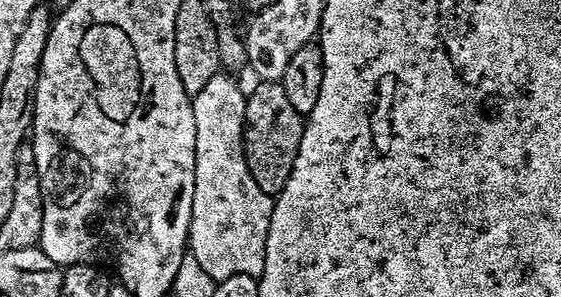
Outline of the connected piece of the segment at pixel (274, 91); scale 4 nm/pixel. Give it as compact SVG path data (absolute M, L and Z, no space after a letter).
M281 81L257 83L254 91L246 94L246 125L242 128L242 151L260 192L276 196L292 176L292 164L300 152L304 129L304 115L292 108Z

